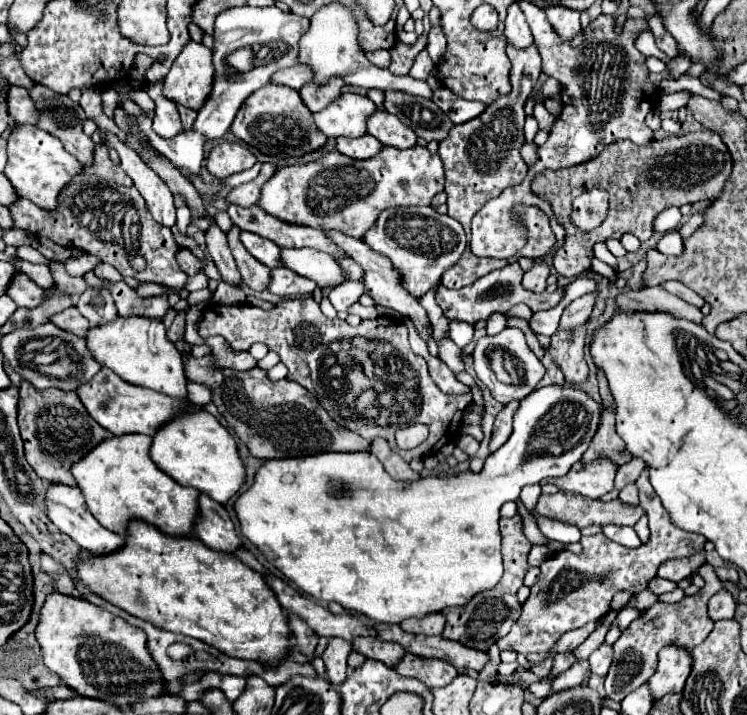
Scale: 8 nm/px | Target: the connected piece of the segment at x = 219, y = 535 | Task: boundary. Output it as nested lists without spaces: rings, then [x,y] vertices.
[[[200,494],[200,518],[194,532],[198,540],[216,552],[234,554],[238,548],[242,548],[242,540],[236,534],[230,514],[206,494]]]

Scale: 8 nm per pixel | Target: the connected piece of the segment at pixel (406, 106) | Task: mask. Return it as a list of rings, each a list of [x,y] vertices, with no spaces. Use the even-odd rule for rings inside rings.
[[[386,90],[384,92],[384,110],[398,116],[400,122],[408,124],[420,138],[424,140],[438,140],[446,138],[450,128],[454,126],[432,100],[414,98],[406,92]]]

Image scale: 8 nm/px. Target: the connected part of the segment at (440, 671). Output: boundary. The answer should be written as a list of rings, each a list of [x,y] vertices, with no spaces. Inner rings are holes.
[[[406,654],[406,658],[396,666],[396,672],[400,676],[418,678],[428,688],[446,686],[458,676],[456,668],[450,666],[448,662],[442,662],[442,660],[436,660],[436,658],[418,658],[416,660],[414,654]]]

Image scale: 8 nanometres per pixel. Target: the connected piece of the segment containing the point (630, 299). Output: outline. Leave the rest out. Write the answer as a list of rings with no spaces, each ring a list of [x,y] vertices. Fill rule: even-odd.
[[[660,286],[622,292],[622,296],[618,296],[618,308],[622,312],[638,312],[638,310],[668,312],[676,318],[684,318],[684,320],[690,320],[696,324],[702,324],[702,318],[704,318],[700,308],[680,300],[678,296],[666,292]]]

